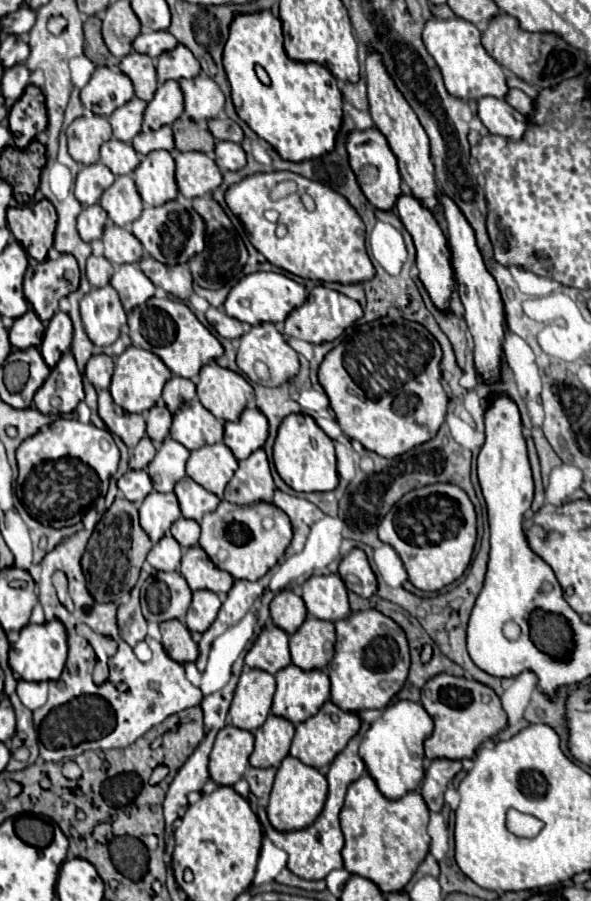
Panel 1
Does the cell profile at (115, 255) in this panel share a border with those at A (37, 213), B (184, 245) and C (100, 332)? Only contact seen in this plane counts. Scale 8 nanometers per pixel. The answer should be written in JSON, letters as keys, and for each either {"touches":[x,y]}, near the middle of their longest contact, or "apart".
{"A":"apart","B":{"touches":[138,240]},"C":"apart"}

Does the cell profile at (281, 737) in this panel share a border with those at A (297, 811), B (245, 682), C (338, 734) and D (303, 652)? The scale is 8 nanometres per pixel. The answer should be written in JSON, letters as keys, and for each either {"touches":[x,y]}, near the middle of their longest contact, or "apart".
{"A":{"touches":[281,760]},"B":{"touches":[262,723]},"C":{"touches":[292,739]},"D":"apart"}

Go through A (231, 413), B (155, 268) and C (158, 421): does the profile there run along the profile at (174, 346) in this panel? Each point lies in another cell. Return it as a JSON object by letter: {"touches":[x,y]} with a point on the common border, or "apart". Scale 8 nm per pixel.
{"A":{"touches":[204,365]},"B":{"touches":[175,298]},"C":"apart"}

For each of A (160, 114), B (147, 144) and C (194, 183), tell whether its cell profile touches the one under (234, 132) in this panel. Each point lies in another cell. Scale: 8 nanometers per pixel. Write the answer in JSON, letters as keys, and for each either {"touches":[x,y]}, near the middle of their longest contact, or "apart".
{"A":"apart","B":"apart","C":"apart"}

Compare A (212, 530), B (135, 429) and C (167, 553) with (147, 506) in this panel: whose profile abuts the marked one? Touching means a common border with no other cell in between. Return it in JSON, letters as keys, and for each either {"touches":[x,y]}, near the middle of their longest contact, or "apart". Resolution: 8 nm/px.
{"A":"apart","B":"apart","C":{"touches":[161,538]}}

